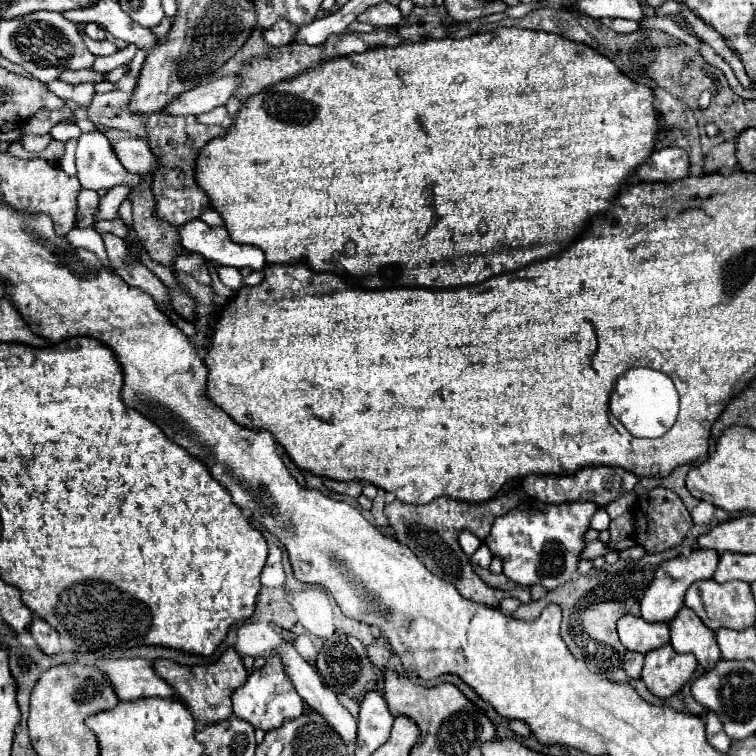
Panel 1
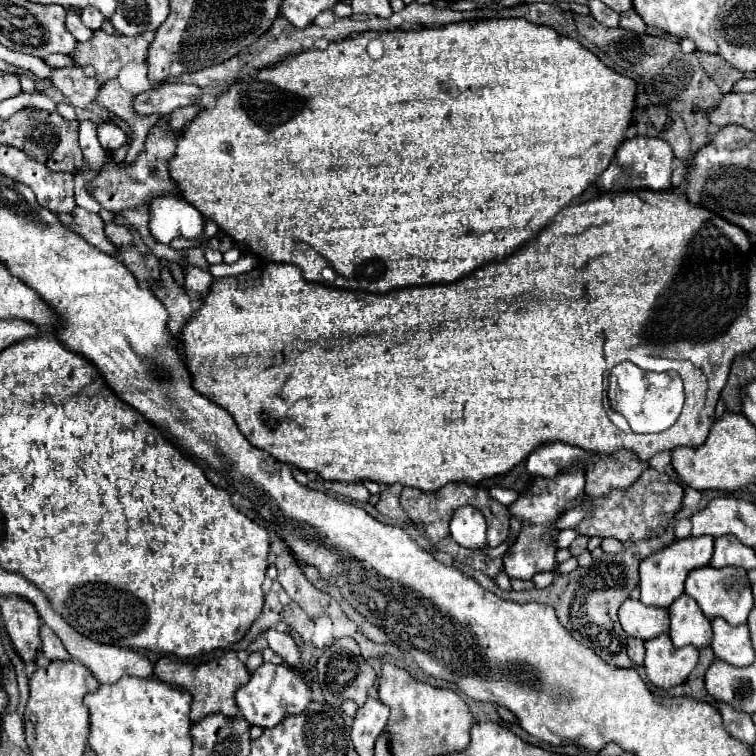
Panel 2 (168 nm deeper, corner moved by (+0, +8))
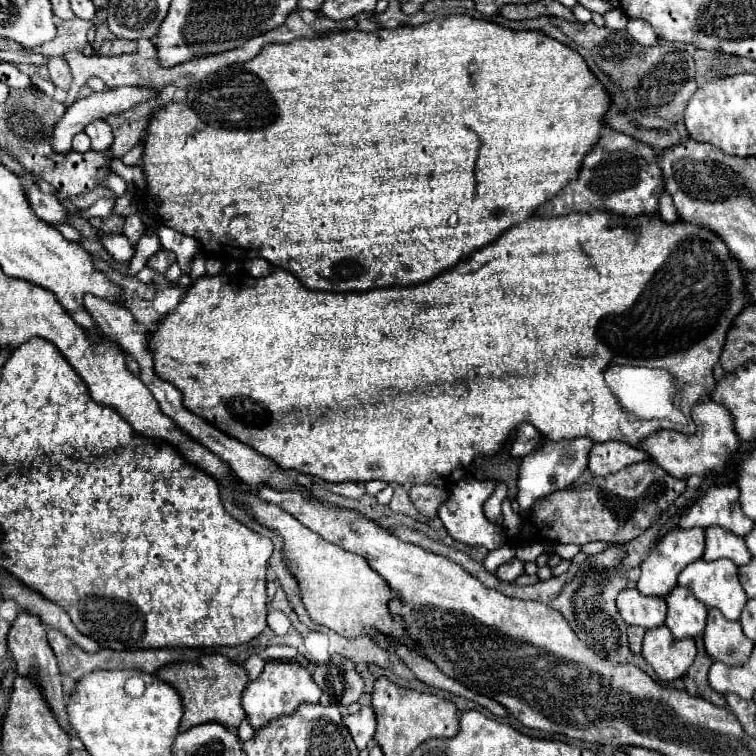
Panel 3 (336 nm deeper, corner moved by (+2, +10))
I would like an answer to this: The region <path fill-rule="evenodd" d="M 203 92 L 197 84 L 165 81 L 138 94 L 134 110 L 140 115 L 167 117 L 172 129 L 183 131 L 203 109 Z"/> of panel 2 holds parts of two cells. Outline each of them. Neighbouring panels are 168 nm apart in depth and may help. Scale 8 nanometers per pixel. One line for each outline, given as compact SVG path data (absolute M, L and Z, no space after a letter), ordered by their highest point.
M165 81L138 94L134 110L140 115L157 114L159 117L167 117L177 108L201 105L204 100L203 92L203 88L197 84Z
M203 104L201 105L192 105L185 108L177 108L170 116L167 116L168 123L172 126L172 129L183 131L185 126L188 125L189 121L192 121L193 118L198 115L198 113L203 109Z

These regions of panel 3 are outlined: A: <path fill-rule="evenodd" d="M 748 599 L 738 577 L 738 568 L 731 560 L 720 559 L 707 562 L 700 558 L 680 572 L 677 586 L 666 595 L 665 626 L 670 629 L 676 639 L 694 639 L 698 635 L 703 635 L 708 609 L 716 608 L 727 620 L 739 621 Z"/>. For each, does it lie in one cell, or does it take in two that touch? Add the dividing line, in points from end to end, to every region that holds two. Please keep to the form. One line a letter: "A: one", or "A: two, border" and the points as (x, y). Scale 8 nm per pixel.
A: two, border (677, 585), (687, 587), (708, 608)

